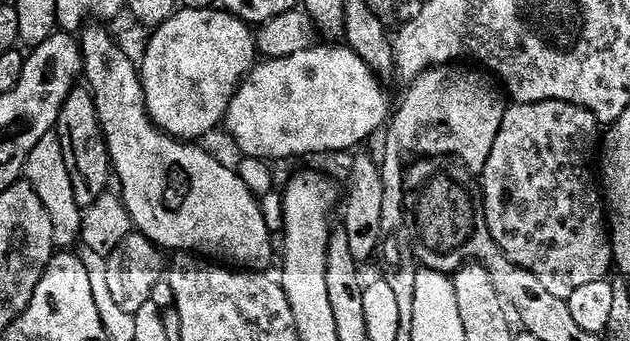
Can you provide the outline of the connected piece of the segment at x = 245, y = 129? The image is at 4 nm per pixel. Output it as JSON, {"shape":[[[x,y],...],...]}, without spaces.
{"shape":[[[314,45],[291,57],[265,59],[258,62],[242,78],[237,92],[229,103],[223,120],[229,126],[240,153],[246,159],[293,159],[296,155],[321,155],[324,151],[349,151],[357,147],[368,135],[386,126],[391,115],[389,95],[382,80],[347,45]]]}

